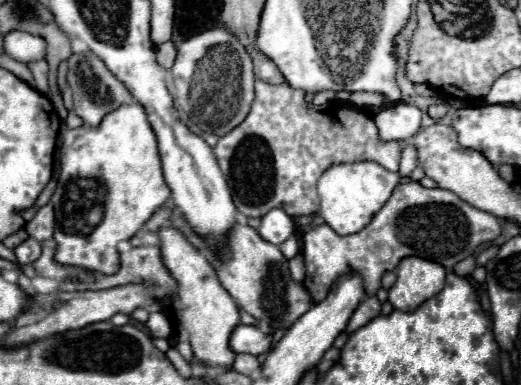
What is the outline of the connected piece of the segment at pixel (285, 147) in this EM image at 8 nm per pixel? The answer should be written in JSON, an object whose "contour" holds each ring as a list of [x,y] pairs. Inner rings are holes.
{"contour":[[[256,80],[256,100],[248,118],[214,146],[214,156],[240,214],[262,218],[272,208],[282,208],[292,218],[316,214],[320,204],[316,182],[334,164],[370,160],[390,172],[398,172],[400,144],[380,142],[370,114],[346,102],[344,106],[328,106],[308,104],[304,92],[290,88],[286,82],[272,86]]]}

